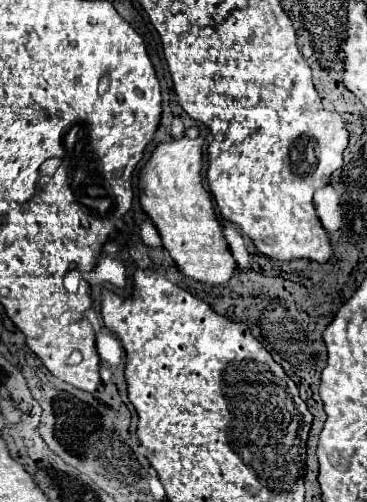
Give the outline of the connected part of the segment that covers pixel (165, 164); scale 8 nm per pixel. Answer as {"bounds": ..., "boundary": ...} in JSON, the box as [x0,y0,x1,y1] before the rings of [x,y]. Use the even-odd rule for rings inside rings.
{"bounds":[139,132,237,286],"boundary":[[[187,132],[181,138],[171,138],[171,140],[165,140],[165,142],[157,144],[151,158],[145,162],[145,166],[141,170],[139,200],[141,200],[143,210],[147,212],[147,216],[151,218],[155,228],[159,230],[163,246],[169,250],[169,254],[175,260],[177,268],[193,280],[199,280],[199,282],[205,282],[205,284],[211,284],[211,286],[219,286],[219,284],[225,284],[233,276],[237,262],[235,262],[233,254],[229,252],[229,248],[227,248],[225,236],[221,232],[221,224],[219,224],[219,220],[215,216],[215,210],[213,210],[211,194],[203,186],[201,148],[203,148],[203,138],[201,136],[189,138]]]}

